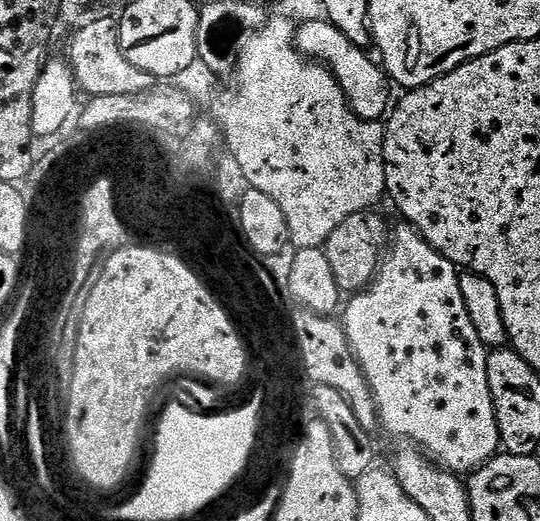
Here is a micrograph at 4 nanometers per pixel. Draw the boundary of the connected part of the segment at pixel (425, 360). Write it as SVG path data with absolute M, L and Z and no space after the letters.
M400 222L400 225L393 227L390 232L390 243L383 253L380 268L376 271L376 277L372 283L362 292L357 292L351 297L352 300L343 305L342 323L344 333L350 342L352 352L356 355L356 360L360 364L360 369L364 371L366 382L374 394L376 409L380 415L380 428L388 431L392 436L401 436L404 440L413 440L417 449L423 450L441 468L448 469L449 472L457 474L471 474L484 464L487 464L493 456L501 451L500 431L498 430L498 418L494 410L494 402L490 394L490 382L488 381L488 357L489 349L484 347L482 338L478 338L478 333L474 330L474 322L470 322L470 314L466 314L466 302L462 302L462 290L460 289L461 273L456 265L438 254L422 238L422 234L407 222Z

